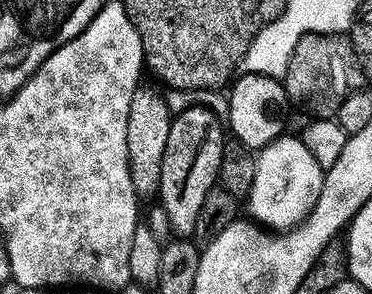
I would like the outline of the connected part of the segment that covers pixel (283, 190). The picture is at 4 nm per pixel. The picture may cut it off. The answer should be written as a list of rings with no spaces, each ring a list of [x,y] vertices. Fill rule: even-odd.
[[[283,133],[256,155],[256,177],[248,196],[251,220],[281,233],[297,227],[308,217],[322,192],[324,168],[308,153],[301,138]]]

